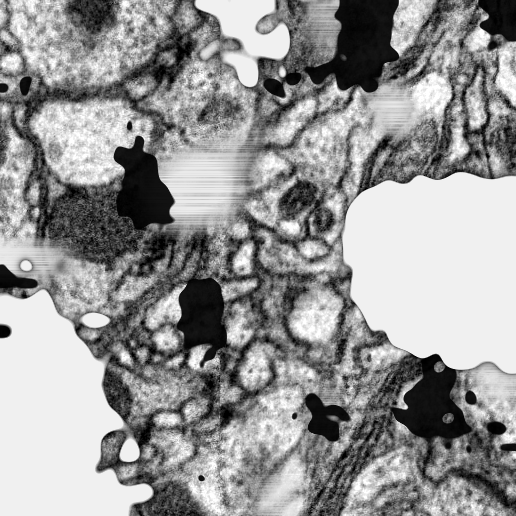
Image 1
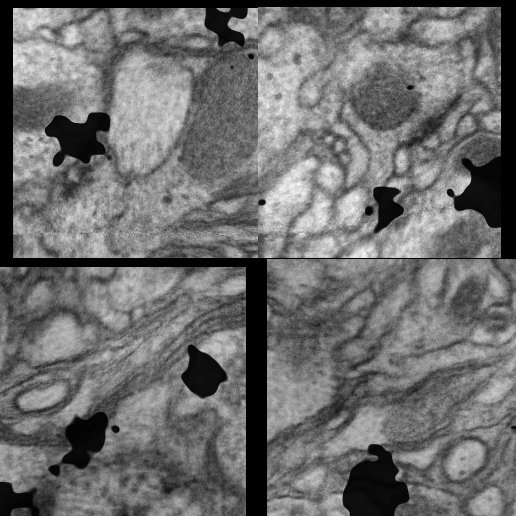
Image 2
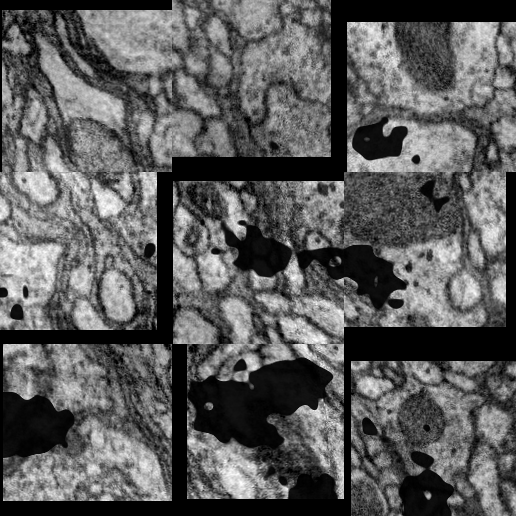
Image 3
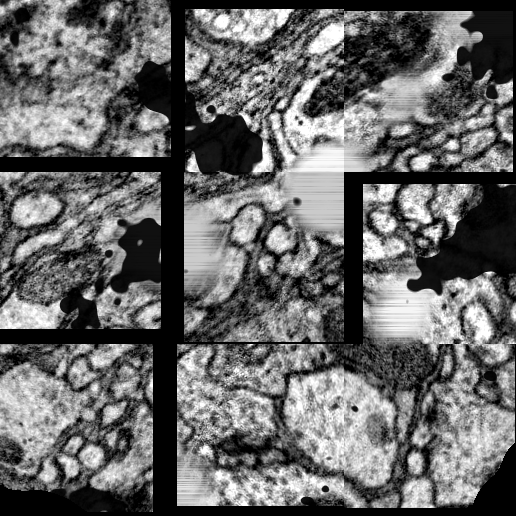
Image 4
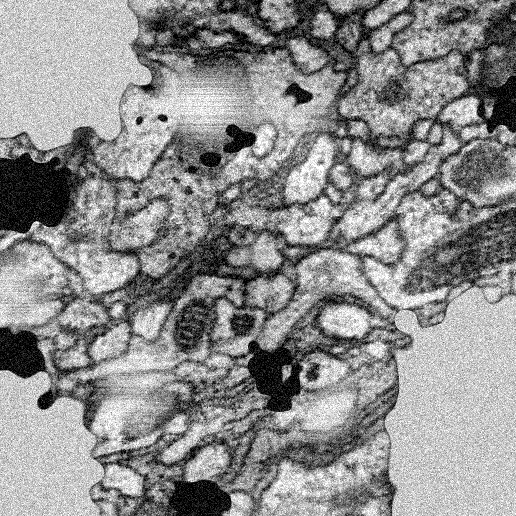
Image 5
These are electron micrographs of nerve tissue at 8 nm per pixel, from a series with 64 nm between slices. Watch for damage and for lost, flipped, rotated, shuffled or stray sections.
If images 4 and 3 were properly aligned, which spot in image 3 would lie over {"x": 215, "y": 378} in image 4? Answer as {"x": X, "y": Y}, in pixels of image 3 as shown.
{"x": 274, "y": 93}

